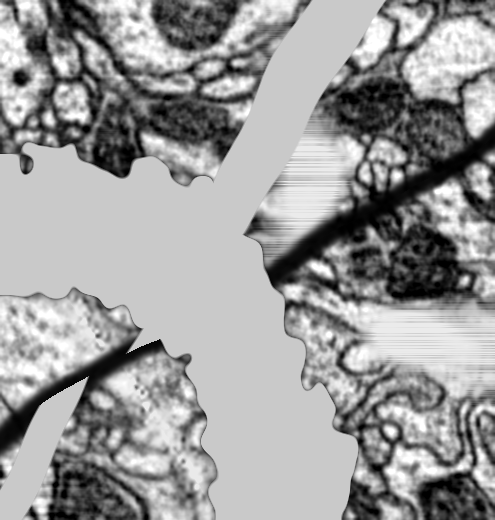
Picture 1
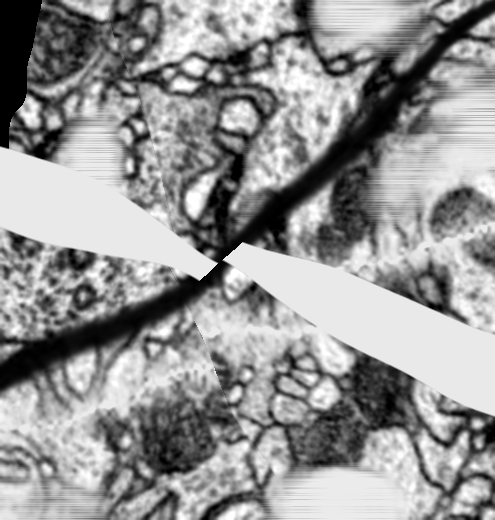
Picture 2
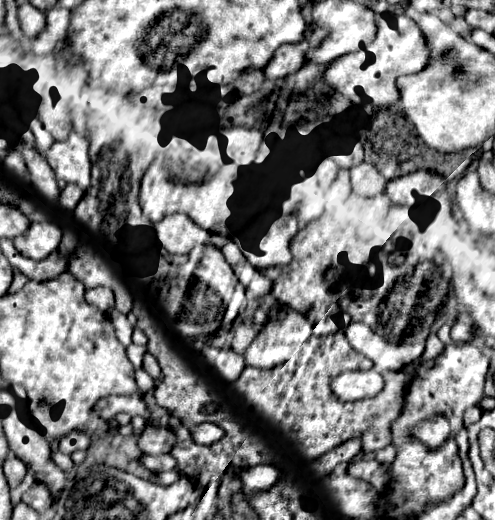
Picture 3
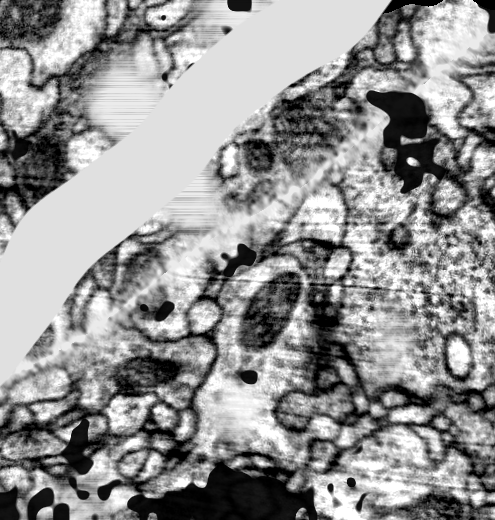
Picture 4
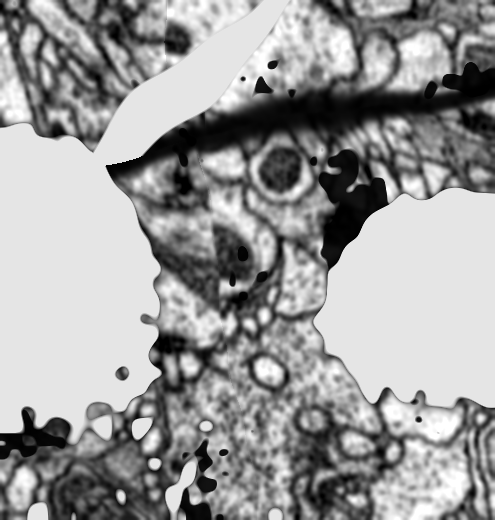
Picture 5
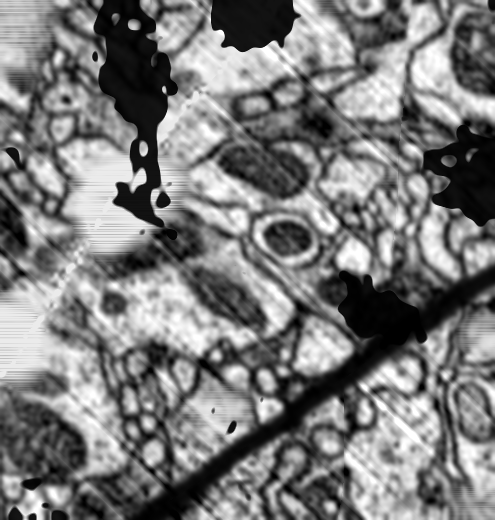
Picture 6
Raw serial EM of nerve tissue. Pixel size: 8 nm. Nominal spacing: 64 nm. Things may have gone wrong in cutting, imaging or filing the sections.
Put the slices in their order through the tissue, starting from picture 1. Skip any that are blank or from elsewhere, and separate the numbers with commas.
1, 2, 3, 4, 5, 6

